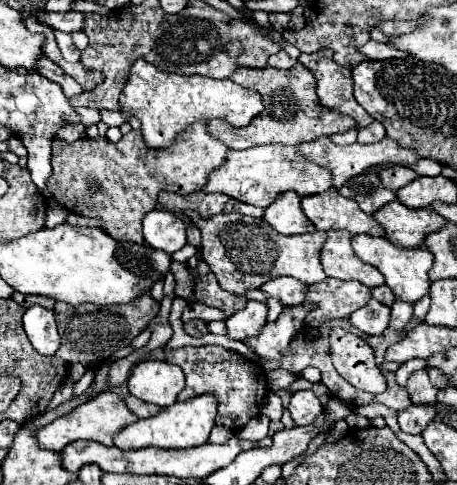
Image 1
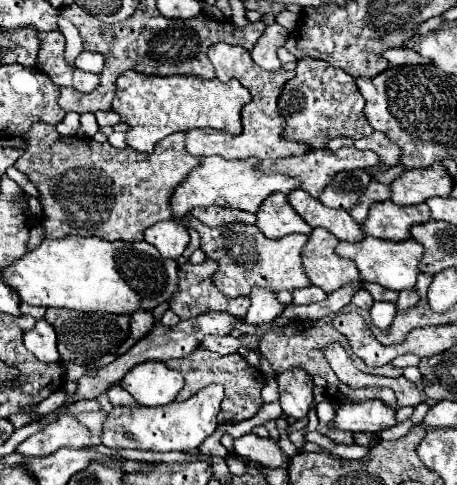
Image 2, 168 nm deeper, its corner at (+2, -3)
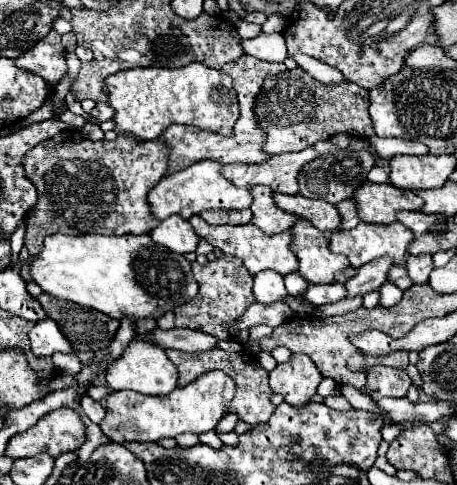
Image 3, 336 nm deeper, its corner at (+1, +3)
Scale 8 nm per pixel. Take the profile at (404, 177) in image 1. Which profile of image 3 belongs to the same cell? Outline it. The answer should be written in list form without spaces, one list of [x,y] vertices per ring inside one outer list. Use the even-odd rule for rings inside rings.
[[[353,198],[339,202],[339,204],[337,204],[337,210],[339,210],[341,218],[343,218],[343,228],[345,228],[345,230],[349,230],[349,228],[353,228],[353,226],[357,226],[357,224],[361,222],[361,220],[357,218],[357,202],[355,202]]]

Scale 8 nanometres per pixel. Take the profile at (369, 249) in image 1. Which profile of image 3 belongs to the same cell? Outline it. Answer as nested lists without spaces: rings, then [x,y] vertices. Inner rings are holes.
[[[359,222],[353,230],[339,230],[331,236],[329,242],[329,250],[337,252],[337,254],[345,254],[351,262],[353,268],[359,268],[375,258],[383,258],[389,256],[393,260],[395,266],[405,266],[407,264],[407,248],[413,242],[413,232],[409,228],[405,228],[401,222],[389,224],[389,226],[373,226],[373,224],[363,224]]]

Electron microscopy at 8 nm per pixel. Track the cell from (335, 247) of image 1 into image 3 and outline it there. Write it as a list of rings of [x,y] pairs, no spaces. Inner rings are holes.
[[[299,220],[291,234],[295,236],[293,252],[299,258],[299,274],[307,282],[331,284],[335,280],[335,272],[349,266],[349,260],[343,254],[333,254],[329,250],[329,238],[309,220]]]

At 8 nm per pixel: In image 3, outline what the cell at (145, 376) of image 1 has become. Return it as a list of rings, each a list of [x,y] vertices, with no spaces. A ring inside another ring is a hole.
[[[139,336],[125,348],[121,358],[107,370],[107,384],[111,390],[135,390],[149,396],[165,396],[177,388],[177,368],[165,356],[161,346],[141,342]]]

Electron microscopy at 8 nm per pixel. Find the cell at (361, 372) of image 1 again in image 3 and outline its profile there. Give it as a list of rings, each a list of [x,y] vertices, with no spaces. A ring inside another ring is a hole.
[[[373,366],[367,370],[367,394],[371,398],[403,398],[409,386],[411,378],[405,370],[389,366]]]

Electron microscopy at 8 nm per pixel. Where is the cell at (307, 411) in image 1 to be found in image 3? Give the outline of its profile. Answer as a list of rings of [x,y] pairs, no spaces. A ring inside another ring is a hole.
[[[291,354],[287,362],[277,364],[277,368],[269,372],[269,386],[281,394],[287,404],[303,406],[317,392],[321,378],[321,372],[305,354]]]

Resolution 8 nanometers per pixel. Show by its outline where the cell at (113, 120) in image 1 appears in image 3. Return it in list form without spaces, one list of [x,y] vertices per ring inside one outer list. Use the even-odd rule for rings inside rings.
[[[97,104],[93,110],[91,110],[91,116],[95,116],[97,120],[105,122],[105,120],[111,120],[115,116],[115,110],[109,106],[109,104]]]

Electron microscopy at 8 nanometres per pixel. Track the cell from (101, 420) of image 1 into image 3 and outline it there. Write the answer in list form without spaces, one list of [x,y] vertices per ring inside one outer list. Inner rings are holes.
[[[55,410],[41,418],[29,430],[13,436],[7,444],[5,454],[9,458],[29,458],[41,452],[53,454],[55,458],[77,450],[87,440],[85,424],[75,410]]]

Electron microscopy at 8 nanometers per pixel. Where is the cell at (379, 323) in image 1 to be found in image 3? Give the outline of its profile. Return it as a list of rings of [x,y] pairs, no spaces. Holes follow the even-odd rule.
[[[385,282],[377,292],[379,292],[379,300],[381,300],[381,306],[383,306],[383,308],[395,306],[395,304],[401,300],[401,296],[403,296],[403,292],[401,292],[397,286],[389,284],[389,282]]]

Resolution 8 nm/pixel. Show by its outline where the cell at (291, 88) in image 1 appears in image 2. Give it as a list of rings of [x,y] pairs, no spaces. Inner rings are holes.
[[[224,42],[214,44],[208,50],[208,56],[214,64],[216,76],[222,82],[236,78],[252,94],[252,100],[242,108],[242,134],[240,136],[232,136],[228,132],[218,132],[218,130],[212,130],[212,128],[208,128],[208,130],[204,130],[204,128],[188,130],[186,132],[186,150],[192,156],[224,156],[226,160],[244,160],[244,158],[264,160],[264,158],[300,156],[300,154],[306,154],[310,150],[304,144],[290,142],[290,140],[284,140],[280,136],[282,130],[284,130],[284,116],[280,116],[280,112],[276,108],[276,102],[278,102],[278,96],[282,92],[282,86],[294,76],[294,72],[288,72],[284,68],[278,68],[278,70],[272,70],[272,72],[262,70],[254,64],[248,50],[244,50],[240,46],[228,46]]]

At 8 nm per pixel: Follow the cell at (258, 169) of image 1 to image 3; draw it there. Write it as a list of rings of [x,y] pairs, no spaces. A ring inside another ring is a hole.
[[[199,160],[193,162],[189,168],[183,168],[179,172],[173,172],[171,176],[161,178],[161,182],[149,192],[149,202],[153,206],[153,214],[163,220],[171,214],[179,214],[181,218],[189,220],[191,216],[199,214],[201,210],[209,208],[249,208],[253,202],[251,196],[251,186],[235,186],[223,176],[223,164],[213,162],[213,160]]]

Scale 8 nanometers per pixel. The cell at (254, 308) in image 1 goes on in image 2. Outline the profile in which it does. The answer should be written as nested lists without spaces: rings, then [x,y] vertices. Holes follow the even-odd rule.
[[[254,288],[252,296],[250,296],[250,308],[246,314],[246,322],[248,324],[268,324],[272,320],[276,320],[276,316],[280,316],[280,312],[284,312],[284,304],[280,304],[276,300],[274,292],[268,292],[268,288]]]

